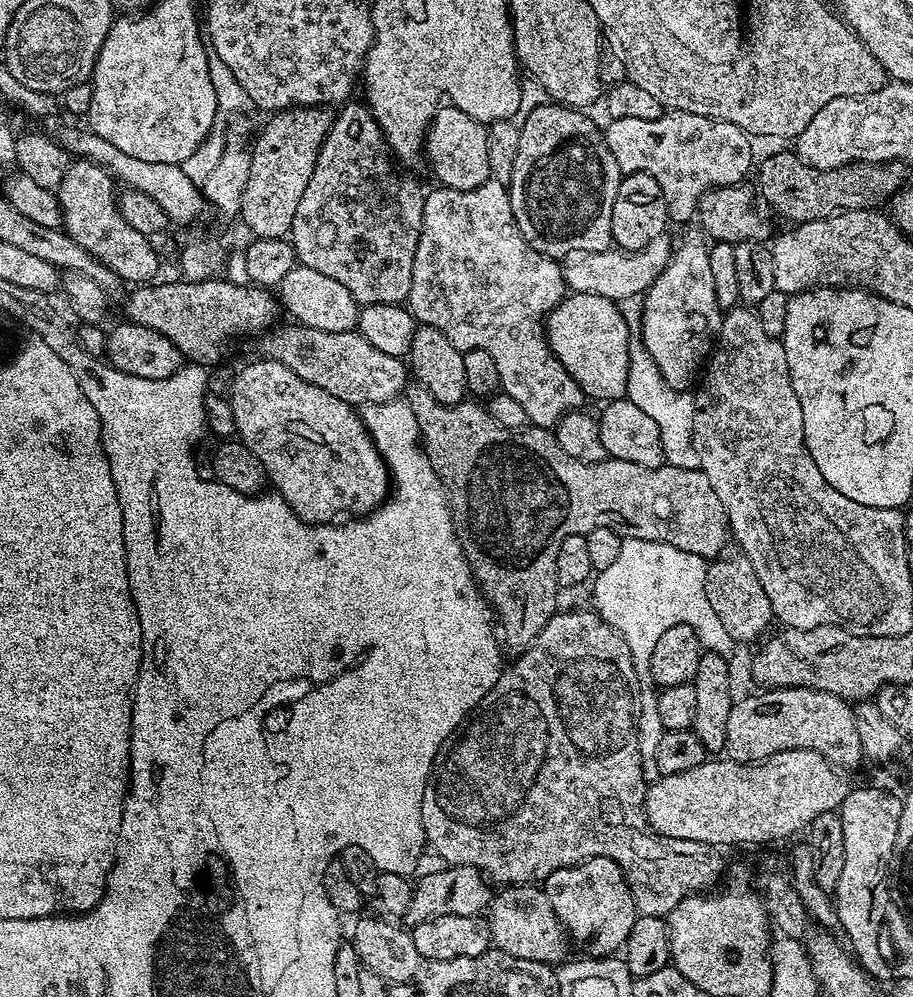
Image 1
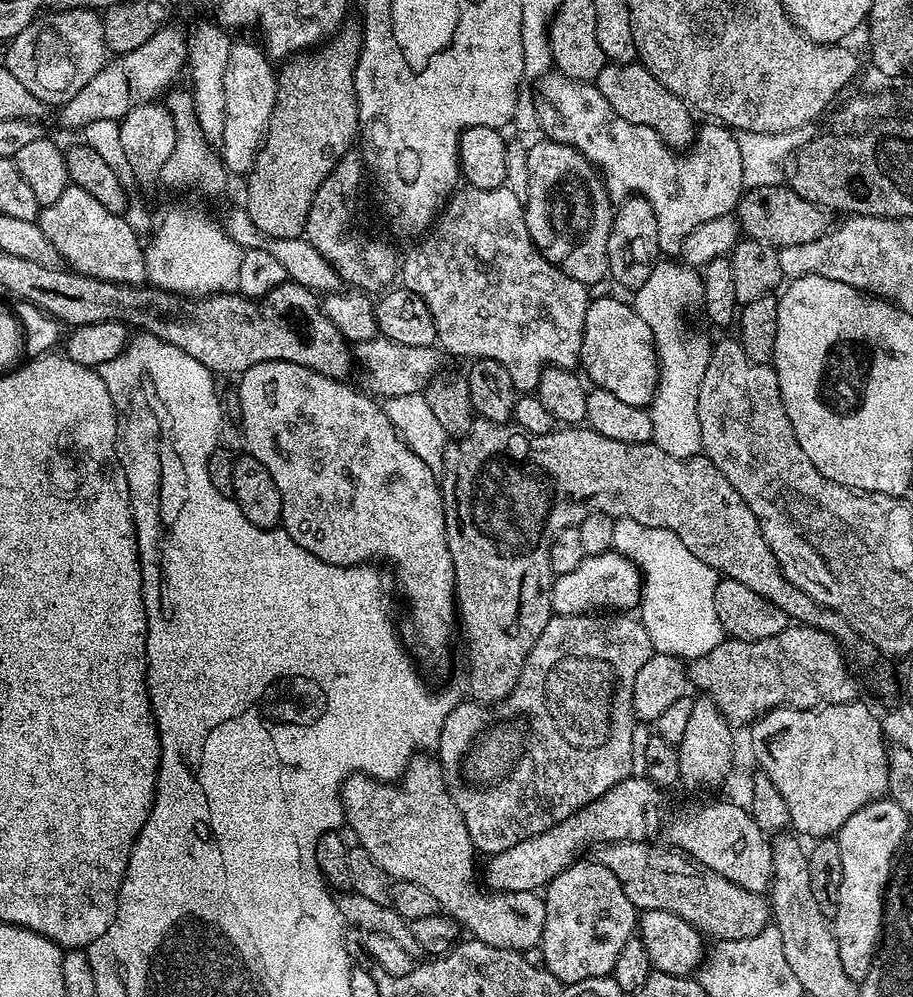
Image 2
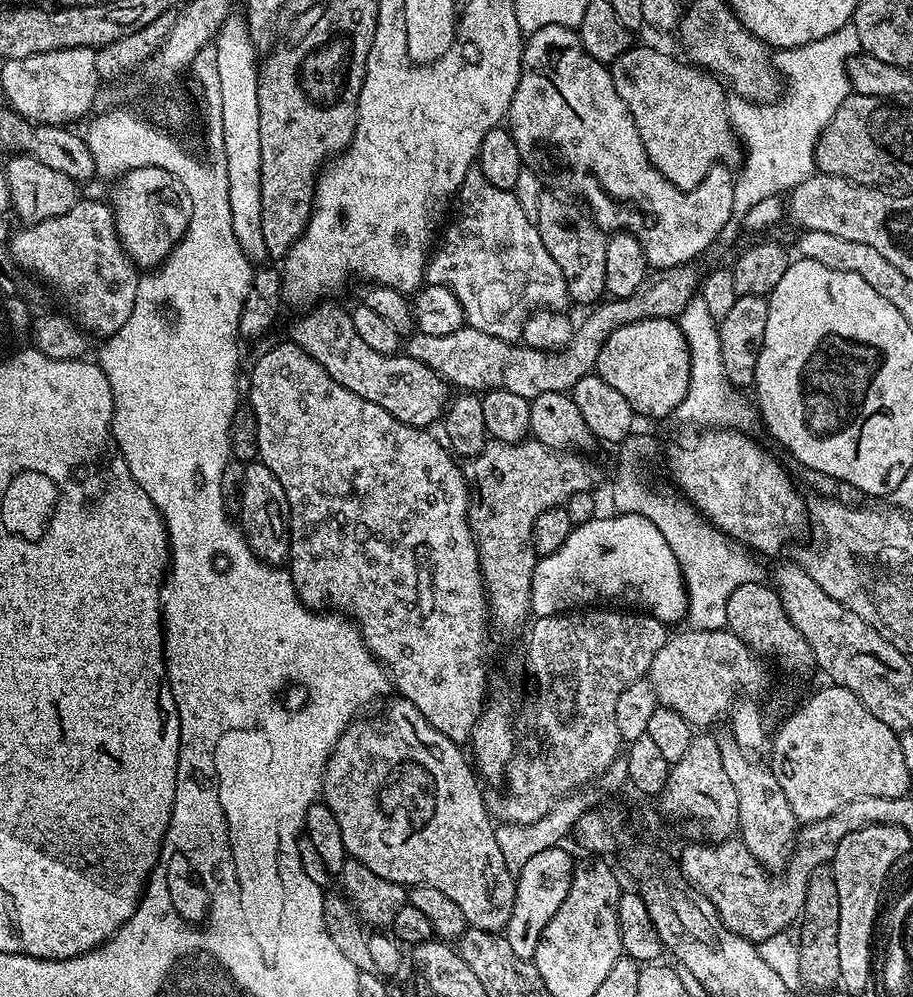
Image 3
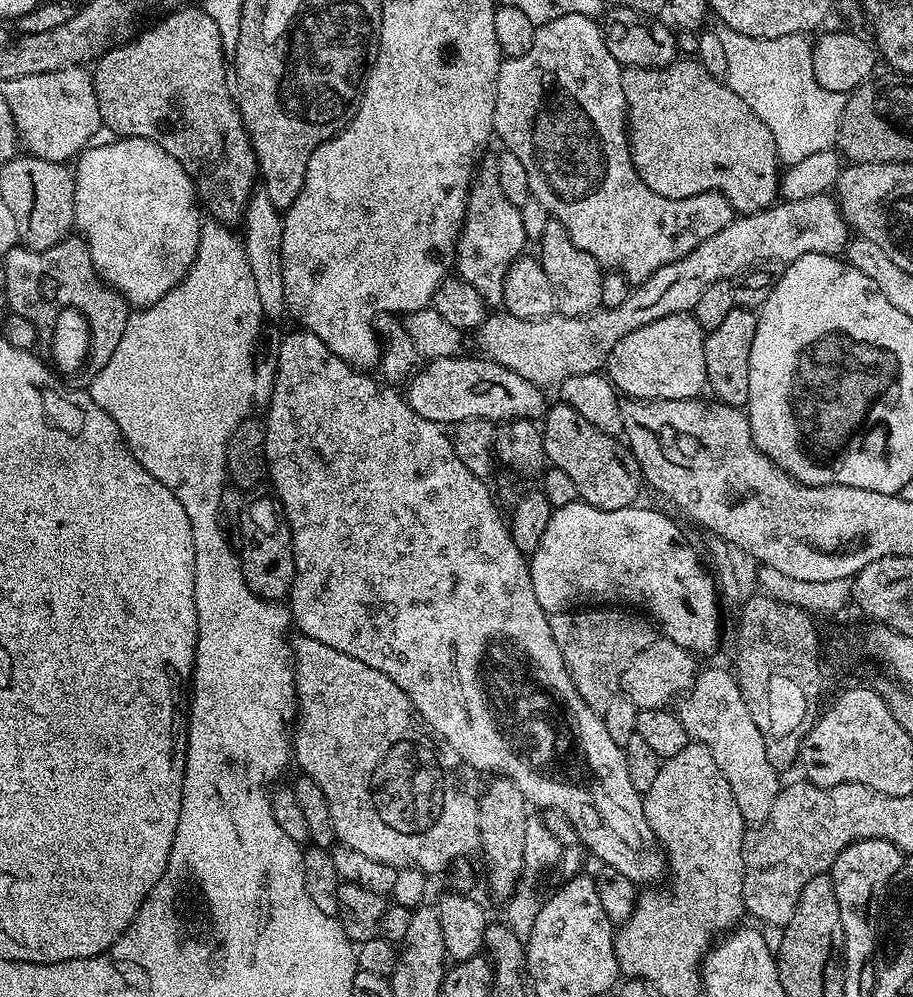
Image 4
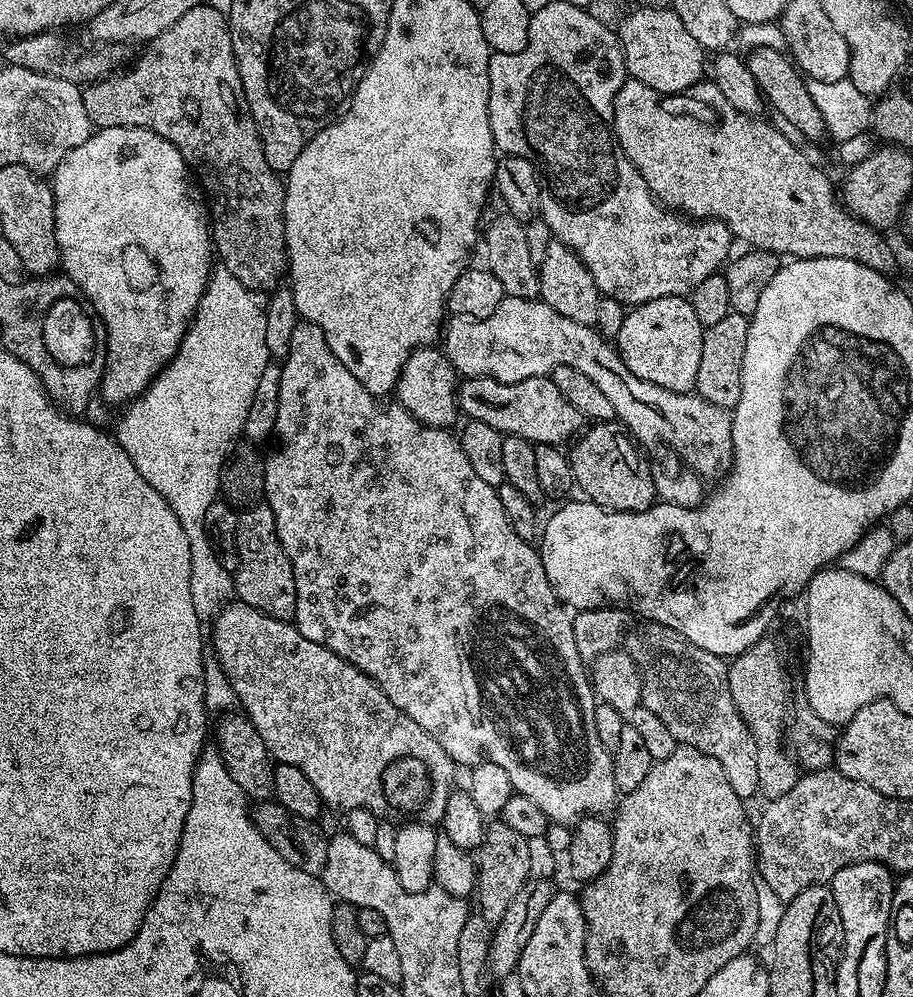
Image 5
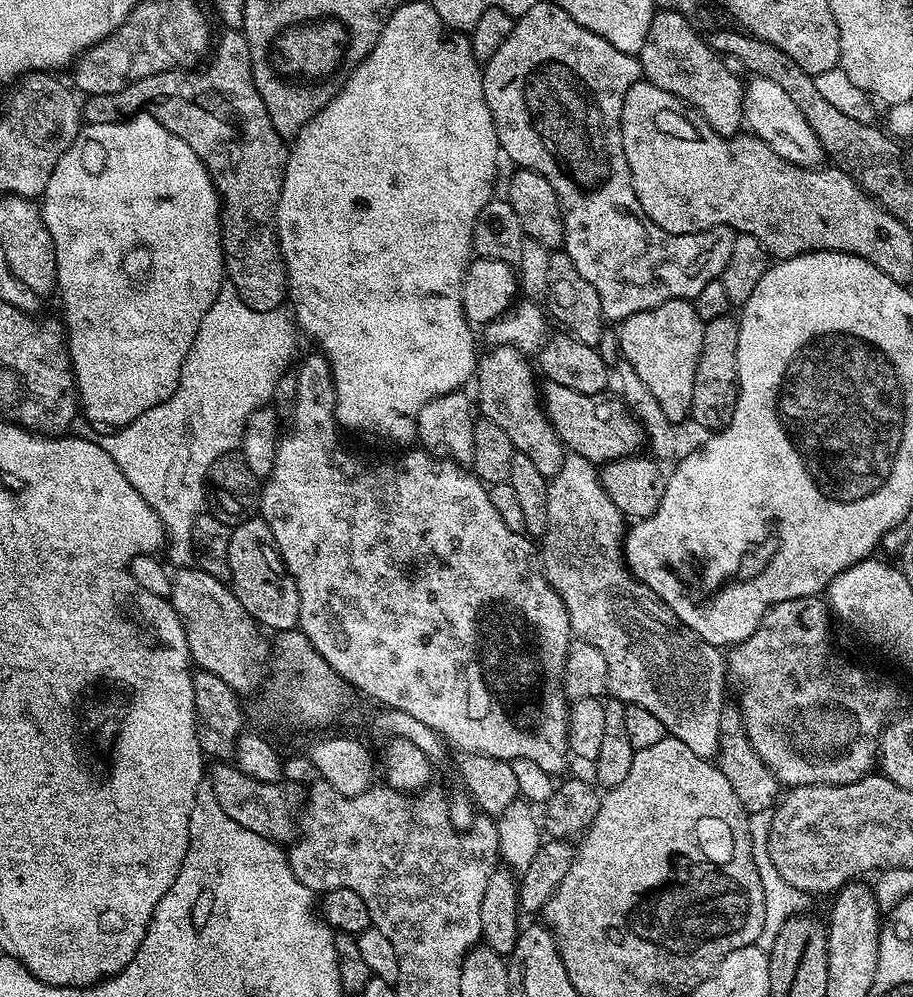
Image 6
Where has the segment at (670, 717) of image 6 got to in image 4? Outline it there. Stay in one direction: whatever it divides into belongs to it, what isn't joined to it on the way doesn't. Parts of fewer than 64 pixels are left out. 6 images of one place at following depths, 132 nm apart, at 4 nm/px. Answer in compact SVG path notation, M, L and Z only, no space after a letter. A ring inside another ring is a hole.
M724 668L697 671L696 680L679 697L679 704L678 715L682 726L686 726L689 741L706 746L706 750L714 754L718 770L726 774L726 782L730 782L730 790L734 790L734 802L738 802L745 825L759 826L770 814L774 798L778 798L782 779L766 754L766 742L758 726L754 726L754 718L742 698L735 675Z

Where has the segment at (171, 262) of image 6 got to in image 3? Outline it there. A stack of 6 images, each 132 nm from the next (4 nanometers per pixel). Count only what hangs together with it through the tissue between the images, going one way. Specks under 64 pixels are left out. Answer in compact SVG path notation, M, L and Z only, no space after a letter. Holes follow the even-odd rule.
M130 168L121 176L124 177L117 182L116 193L110 199L116 218L116 233L133 264L151 270L170 255L186 234L192 213L190 194L186 194L186 186L164 168Z

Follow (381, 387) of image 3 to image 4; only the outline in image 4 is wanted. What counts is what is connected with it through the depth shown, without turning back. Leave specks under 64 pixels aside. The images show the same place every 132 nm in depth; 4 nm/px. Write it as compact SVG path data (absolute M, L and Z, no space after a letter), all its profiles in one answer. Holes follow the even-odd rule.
M461 354L427 361L407 381L408 405L422 414L422 418L441 426L455 426L471 416L493 422L539 421L543 417L546 411L545 389L534 382L526 382L522 374L514 374L514 370L506 370L506 366L498 366L493 360L473 356Z

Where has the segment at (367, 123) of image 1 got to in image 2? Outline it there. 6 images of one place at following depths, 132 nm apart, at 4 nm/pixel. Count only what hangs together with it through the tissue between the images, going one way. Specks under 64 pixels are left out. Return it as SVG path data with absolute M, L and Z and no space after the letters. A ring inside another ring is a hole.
M353 150L346 153L330 170L326 182L318 186L314 202L308 211L308 221L304 227L306 239L312 243L314 250L334 266L353 289L369 294L380 294L393 287L398 276L398 256L384 240L371 240L360 229L356 221L356 211L360 208L360 183L366 180L366 165L363 155Z

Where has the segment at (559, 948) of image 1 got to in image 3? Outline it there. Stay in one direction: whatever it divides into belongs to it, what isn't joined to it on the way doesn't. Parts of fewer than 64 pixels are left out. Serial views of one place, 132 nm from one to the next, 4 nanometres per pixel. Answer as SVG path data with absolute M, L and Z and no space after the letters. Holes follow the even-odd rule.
M396 698L396 701L385 710L384 716L378 717L377 720L368 720L365 724L360 723L349 724L348 729L340 735L336 747L332 749L332 754L328 757L328 765L324 767L322 777L323 803L327 804L334 818L338 818L338 826L342 829L342 842L346 846L349 857L370 866L374 874L382 874L382 878L390 882L398 882L405 886L413 884L434 886L434 890L442 890L446 898L451 898L462 909L462 914L466 914L466 922L469 926L487 932L503 933L507 922L510 921L510 914L513 913L517 877L513 869L508 869L509 857L504 855L501 847L498 846L495 838L497 825L488 817L488 808L484 805L483 794L480 793L481 781L465 749L450 738L443 736L438 730L434 730L434 726L430 726L430 722L422 718L422 710L418 710L418 706L414 706L403 698Z

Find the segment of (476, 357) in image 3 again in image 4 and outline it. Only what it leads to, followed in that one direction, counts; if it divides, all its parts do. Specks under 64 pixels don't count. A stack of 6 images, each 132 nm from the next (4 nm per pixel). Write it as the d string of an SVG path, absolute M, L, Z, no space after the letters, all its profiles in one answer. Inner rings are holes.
M828 192L814 194L813 197L802 198L801 201L792 201L785 199L783 202L777 202L770 208L762 208L758 212L750 212L747 214L737 215L722 230L718 230L718 234L714 234L710 238L706 238L706 242L702 242L694 250L690 250L690 254L686 254L682 258L678 258L674 262L670 262L666 266L662 266L658 270L654 270L654 274L650 274L650 278L646 278L640 284L633 287L632 293L626 298L626 302L613 308L599 307L589 316L561 316L559 314L551 314L543 319L523 320L522 318L509 316L503 310L493 311L482 322L480 328L475 329L476 344L480 347L479 355L486 360L493 360L498 366L506 366L506 370L514 370L514 374L522 374L522 378L526 378L526 382L534 382L538 387L545 390L551 389L550 386L558 386L566 378L570 378L574 374L590 374L591 372L600 372L608 363L608 355L614 350L614 346L618 346L618 342L622 342L622 338L626 338L626 334L630 334L630 330L638 330L638 326L646 326L650 322L658 322L658 318L666 318L670 314L678 314L679 312L691 313L698 306L698 298L702 298L702 290L706 290L706 286L710 286L719 280L731 280L737 276L742 270L752 267L754 264L760 264L764 260L782 260L791 262L802 258L802 254L813 252L814 254L826 254L827 256L835 256L845 251L846 245L850 239L850 229L848 223L844 221L844 217L840 215L840 206Z

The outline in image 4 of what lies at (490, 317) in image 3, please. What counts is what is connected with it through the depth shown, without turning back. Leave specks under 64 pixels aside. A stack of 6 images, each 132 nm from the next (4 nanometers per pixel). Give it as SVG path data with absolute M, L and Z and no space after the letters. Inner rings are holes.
M485 155L479 161L468 188L468 201L464 211L464 227L456 243L455 275L470 282L478 294L482 294L484 303L489 306L500 306L504 302L504 279L510 266L525 251L526 237L522 230L520 209L506 198L498 182L496 156Z

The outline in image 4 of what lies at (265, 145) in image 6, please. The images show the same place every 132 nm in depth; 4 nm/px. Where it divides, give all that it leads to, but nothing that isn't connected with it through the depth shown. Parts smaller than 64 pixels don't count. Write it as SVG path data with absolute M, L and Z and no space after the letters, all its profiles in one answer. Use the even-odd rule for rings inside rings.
M180 6L175 10L169 11L165 16L168 17L165 20L158 21L153 28L146 29L137 40L132 40L129 44L122 44L123 42L117 43L115 46L108 48L95 61L94 67L91 69L91 74L92 81L94 82L94 90L96 91L98 110L100 111L100 123L103 127L111 130L117 137L137 136L138 138L146 138L150 142L162 146L162 150L166 150L166 154L170 154L180 163L182 170L186 170L186 174L192 180L192 183L196 185L196 195L199 203L202 205L203 211L211 219L217 220L220 224L227 224L229 226L239 225L244 219L244 211L248 205L248 199L251 198L254 189L257 187L258 169L256 167L256 155L252 149L252 143L248 141L248 132L244 128L236 97L233 89L230 87L229 69L228 72L224 69L226 57L224 55L224 47L222 46L222 34L218 34L218 26L211 20L210 14L206 14L203 7L200 6L196 6L196 8Z

